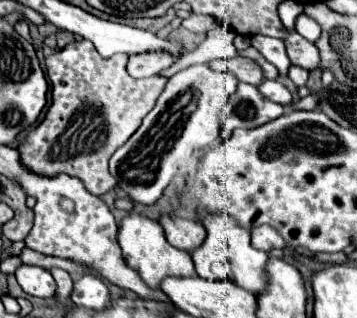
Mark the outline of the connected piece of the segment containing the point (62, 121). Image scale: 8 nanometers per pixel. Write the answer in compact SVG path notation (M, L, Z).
M86 38L74 40L46 58L46 72L52 82L52 104L46 112L46 118L28 132L24 144L18 148L24 166L44 176L56 176L60 172L76 176L96 196L102 196L104 192L116 186L116 180L108 172L108 160L138 130L144 116L154 108L158 96L162 94L168 82L168 78L160 74L142 80L132 78L126 72L126 60L128 60L126 54L102 58L94 44L88 42Z

